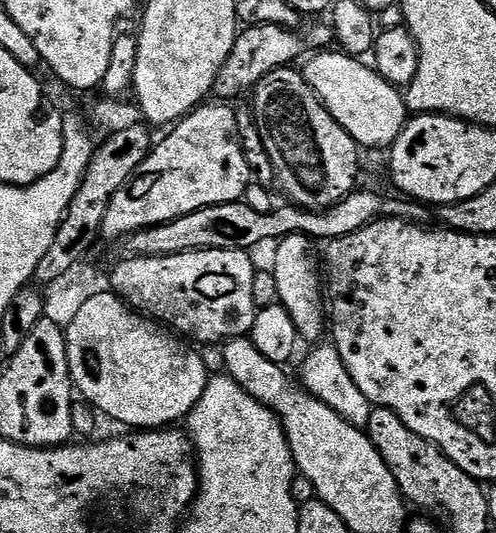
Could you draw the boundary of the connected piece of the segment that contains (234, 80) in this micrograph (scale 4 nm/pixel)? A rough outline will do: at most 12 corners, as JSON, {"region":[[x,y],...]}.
{"region":[[276,24],[246,26],[213,97],[234,100],[268,72],[294,64],[306,50],[335,45],[333,25],[306,38]]}

